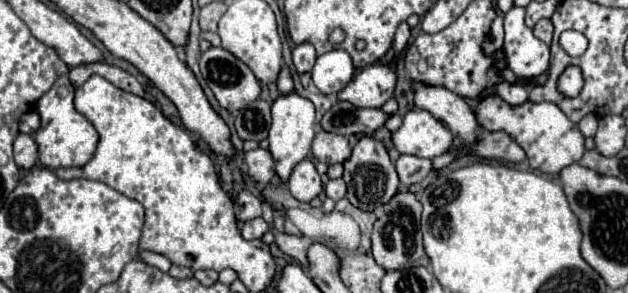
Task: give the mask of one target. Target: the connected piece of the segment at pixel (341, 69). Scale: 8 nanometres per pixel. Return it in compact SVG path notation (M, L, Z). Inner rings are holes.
M333 49L321 57L317 57L317 63L311 71L315 87L325 95L335 95L341 91L355 75L353 61L347 51Z

